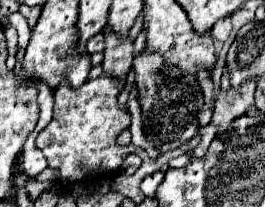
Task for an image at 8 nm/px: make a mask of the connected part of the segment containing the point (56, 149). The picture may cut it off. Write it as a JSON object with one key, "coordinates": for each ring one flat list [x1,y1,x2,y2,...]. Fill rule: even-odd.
{"coordinates":[[102,72,94,80,86,80,80,88,72,88,68,82,62,82,54,90,54,118,38,134,36,148,46,156,48,168,60,172,56,180,58,186,66,188,94,178,108,178,120,170,126,156,134,154,136,146,130,144,122,148,116,142,118,134,130,128,130,112,118,104,118,94,124,86,126,80,118,80,112,74]]}

